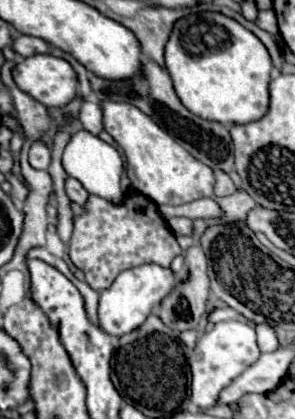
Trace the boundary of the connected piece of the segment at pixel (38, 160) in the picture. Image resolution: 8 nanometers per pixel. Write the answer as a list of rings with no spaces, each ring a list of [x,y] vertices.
[[[36,140],[30,146],[30,164],[32,164],[32,168],[36,168],[36,170],[48,170],[50,158],[52,156],[50,156],[50,148],[46,146],[46,142]]]

